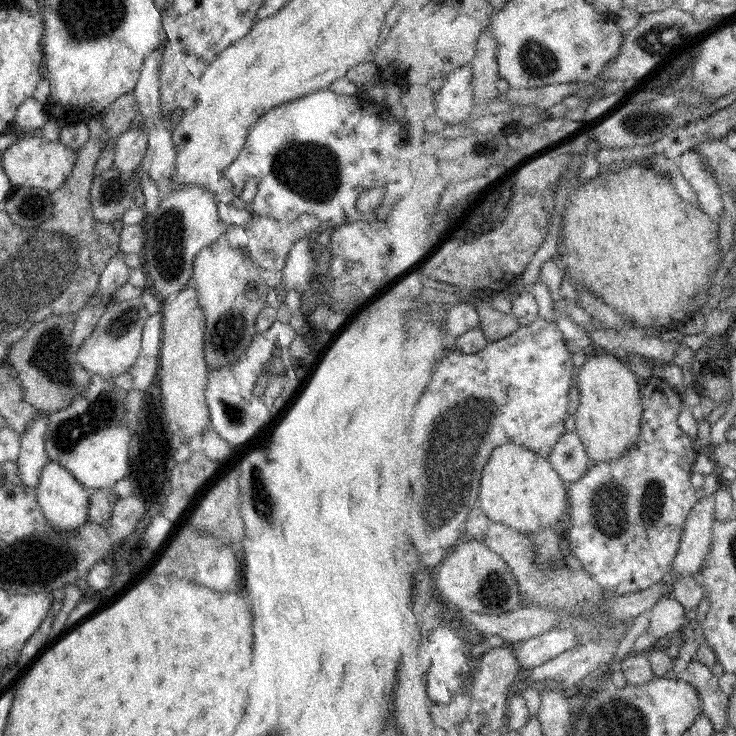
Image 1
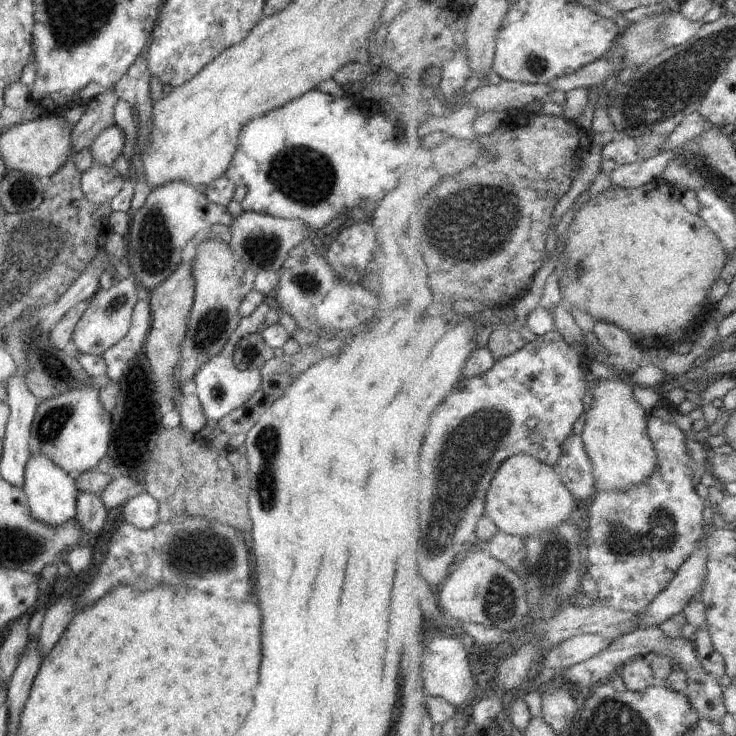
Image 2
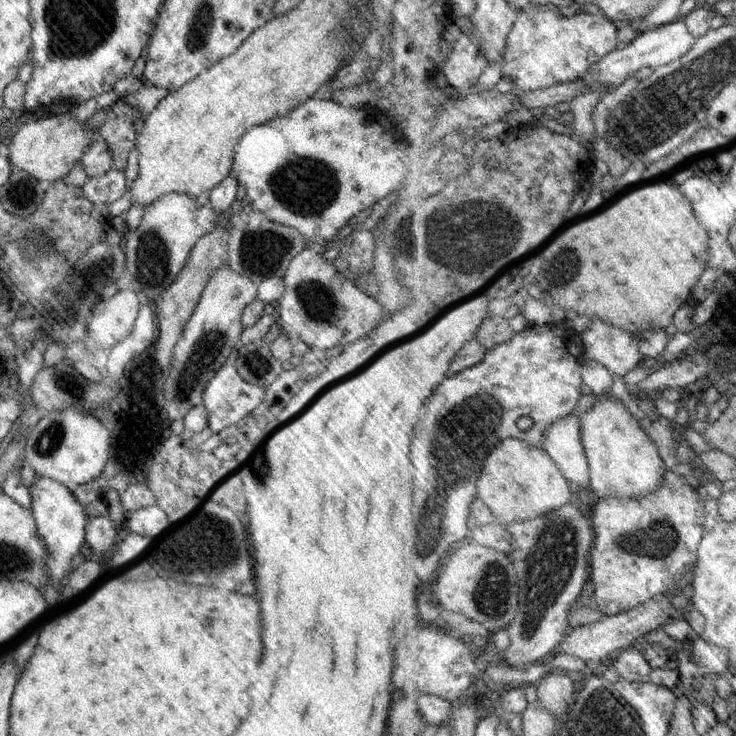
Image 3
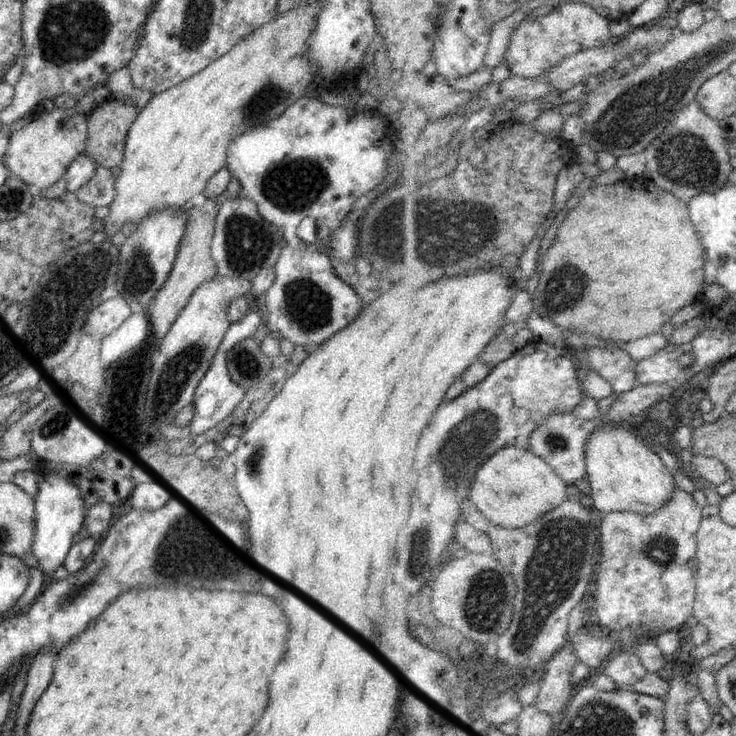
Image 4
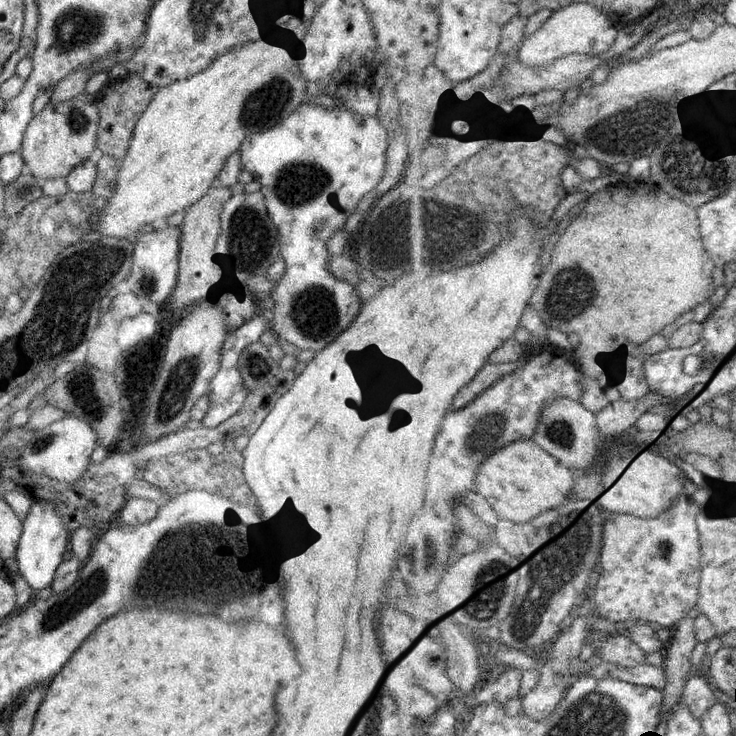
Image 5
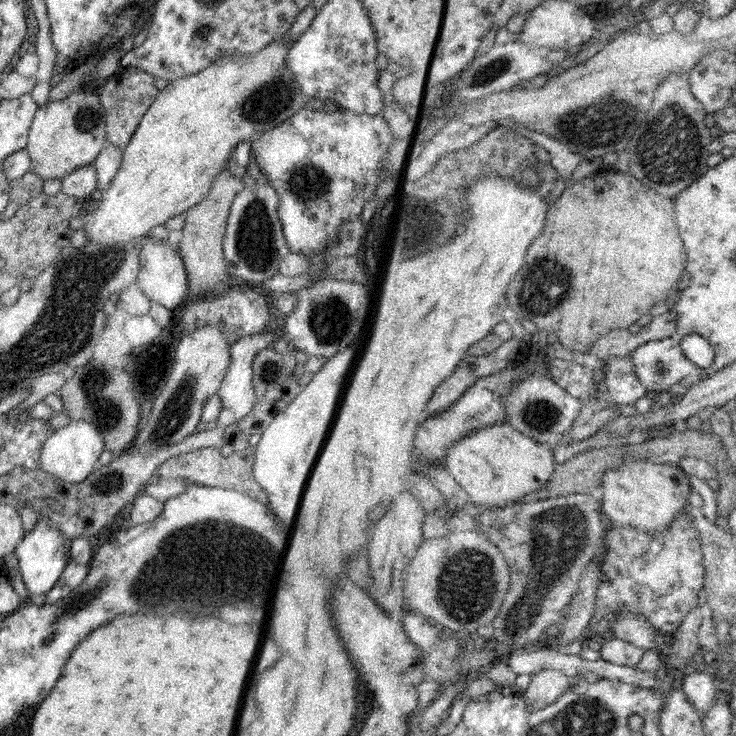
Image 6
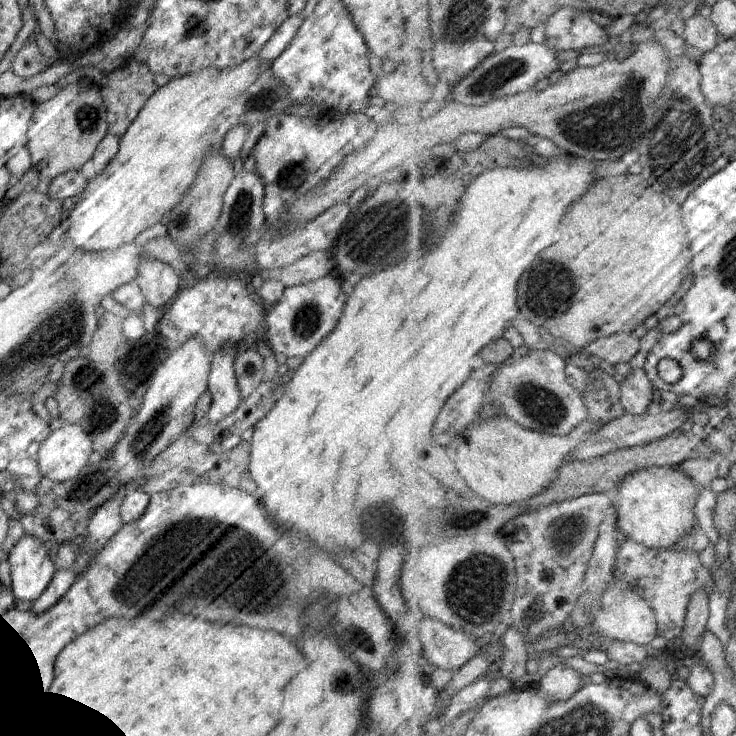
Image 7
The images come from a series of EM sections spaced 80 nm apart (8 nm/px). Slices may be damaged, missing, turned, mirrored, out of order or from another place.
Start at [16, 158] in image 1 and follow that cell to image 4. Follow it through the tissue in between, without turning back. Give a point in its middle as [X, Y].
[38, 154]

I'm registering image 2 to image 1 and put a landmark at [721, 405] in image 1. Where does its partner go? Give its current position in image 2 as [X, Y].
[729, 418]

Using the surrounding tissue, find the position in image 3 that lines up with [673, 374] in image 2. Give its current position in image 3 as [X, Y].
[670, 369]

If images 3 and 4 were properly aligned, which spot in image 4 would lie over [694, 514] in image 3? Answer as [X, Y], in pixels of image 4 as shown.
[693, 520]

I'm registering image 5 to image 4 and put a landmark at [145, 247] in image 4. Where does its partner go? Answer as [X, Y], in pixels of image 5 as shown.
[153, 243]

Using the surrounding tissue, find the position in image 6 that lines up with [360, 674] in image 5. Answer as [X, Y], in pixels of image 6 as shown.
[332, 661]

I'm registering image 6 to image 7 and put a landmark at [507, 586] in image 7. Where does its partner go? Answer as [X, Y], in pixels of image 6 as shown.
[493, 582]

